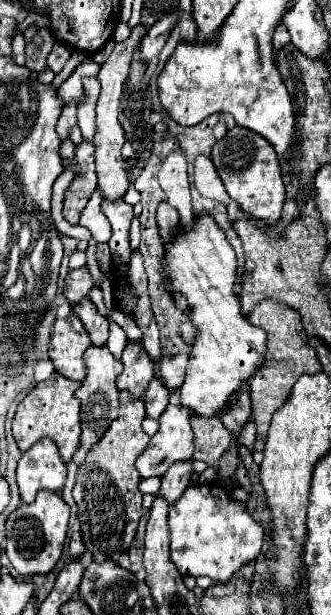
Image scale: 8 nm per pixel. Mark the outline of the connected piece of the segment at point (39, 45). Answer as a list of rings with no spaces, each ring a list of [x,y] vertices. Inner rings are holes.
[[[41,31],[35,39],[25,45],[25,67],[31,71],[43,71],[47,67],[47,55],[53,47],[53,35],[49,31]]]

